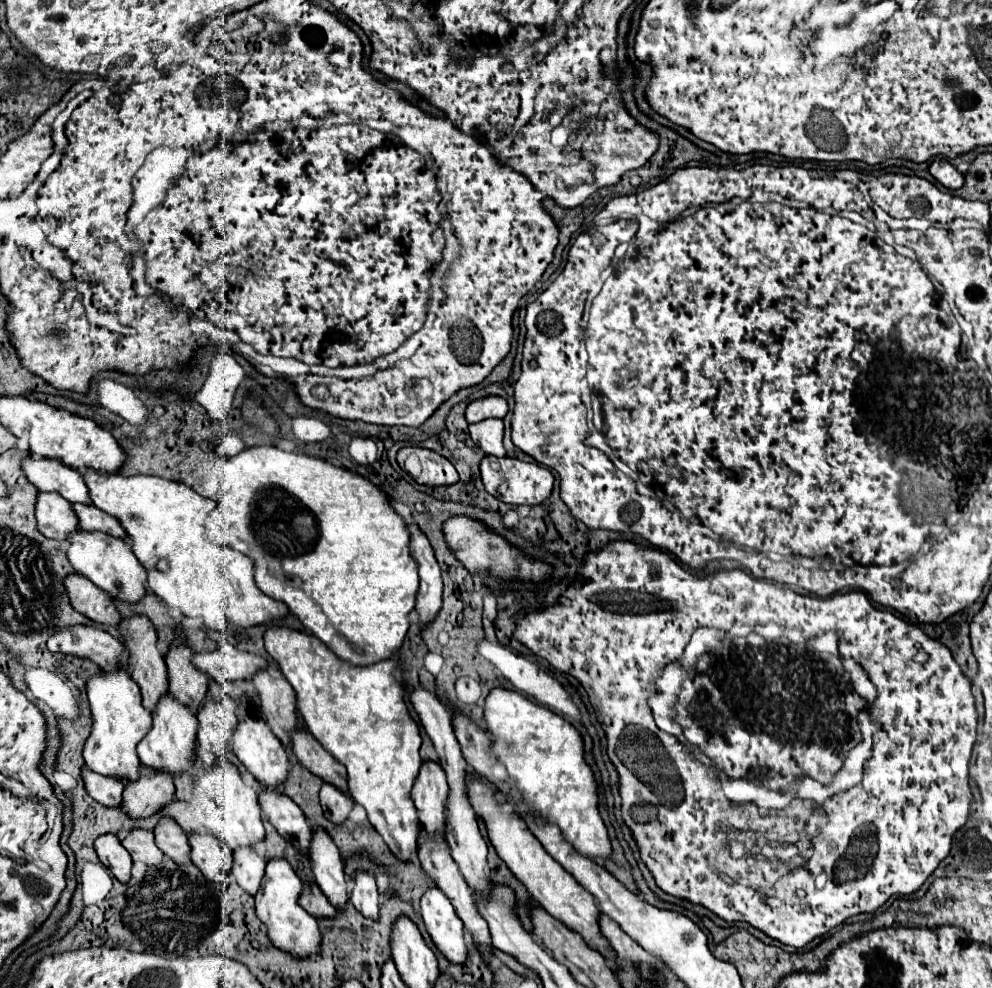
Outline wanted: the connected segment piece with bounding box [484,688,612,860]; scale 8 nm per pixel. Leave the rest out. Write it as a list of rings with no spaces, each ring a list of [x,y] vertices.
[[[494,688],[486,698],[484,718],[494,734],[492,752],[506,766],[526,806],[540,812],[540,818],[556,824],[564,838],[586,858],[610,858],[610,840],[598,814],[596,782],[584,760],[584,746],[578,730],[552,710],[530,702],[518,692]]]

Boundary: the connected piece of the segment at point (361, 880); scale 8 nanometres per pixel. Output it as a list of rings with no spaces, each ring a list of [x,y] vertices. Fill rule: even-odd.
[[[360,870],[354,876],[354,884],[352,884],[352,896],[350,902],[354,904],[354,908],[372,920],[378,920],[380,916],[380,898],[378,898],[378,888],[376,888],[376,880],[372,874]]]

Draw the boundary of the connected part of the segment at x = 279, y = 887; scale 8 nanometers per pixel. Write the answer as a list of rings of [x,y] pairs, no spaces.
[[[274,858],[266,864],[266,874],[262,880],[262,888],[256,894],[256,916],[262,924],[266,924],[268,940],[274,948],[294,956],[294,958],[308,958],[314,954],[320,954],[322,946],[322,934],[318,928],[318,922],[304,912],[302,906],[298,906],[302,892],[302,882],[290,868],[290,864],[282,858]]]

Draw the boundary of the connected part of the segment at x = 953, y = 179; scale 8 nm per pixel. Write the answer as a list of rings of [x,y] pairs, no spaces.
[[[936,158],[930,164],[930,174],[948,190],[958,190],[964,184],[964,176],[944,158]]]

